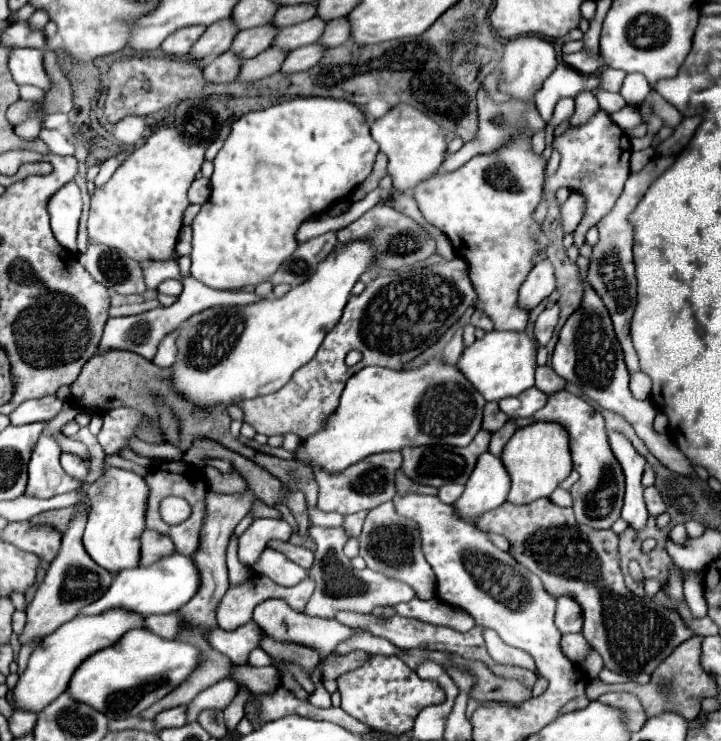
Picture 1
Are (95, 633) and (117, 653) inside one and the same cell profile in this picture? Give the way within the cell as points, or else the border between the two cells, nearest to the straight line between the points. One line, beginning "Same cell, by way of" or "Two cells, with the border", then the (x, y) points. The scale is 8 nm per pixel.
Two cells, with the border (76, 669), (94, 652), (99, 652), (102, 648), (115, 644), (116, 640), (119, 640), (128, 630), (143, 627)

